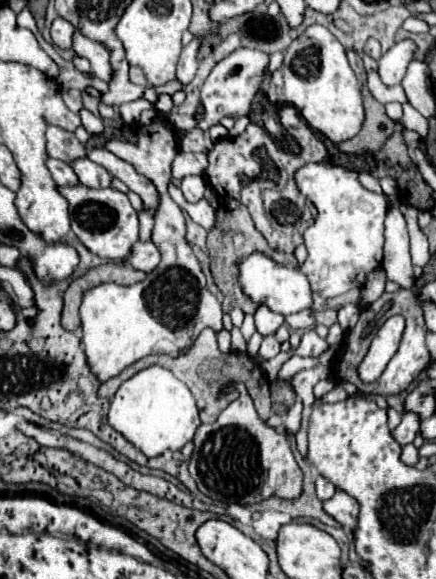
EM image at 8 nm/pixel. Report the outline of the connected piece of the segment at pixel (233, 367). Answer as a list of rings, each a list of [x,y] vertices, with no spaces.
[[[206,328],[200,332],[200,336],[196,338],[196,342],[186,350],[182,352],[180,356],[172,358],[172,356],[166,356],[166,354],[152,354],[152,356],[144,356],[142,360],[130,364],[128,368],[124,368],[118,376],[106,380],[100,384],[98,388],[98,396],[100,398],[112,398],[116,394],[116,390],[120,388],[120,384],[124,380],[128,380],[130,376],[134,376],[136,372],[152,366],[152,364],[158,364],[158,366],[164,366],[168,368],[178,380],[182,380],[188,390],[192,392],[192,396],[196,398],[196,404],[198,404],[198,410],[200,410],[200,420],[202,422],[214,422],[218,418],[218,414],[232,402],[238,398],[238,392],[230,392],[228,396],[224,396],[222,400],[218,400],[218,388],[228,382],[228,380],[236,380],[236,382],[244,382],[246,388],[248,388],[248,394],[250,398],[254,400],[254,406],[256,406],[256,412],[262,420],[268,420],[268,416],[272,414],[270,410],[270,388],[268,388],[268,380],[266,376],[262,374],[260,366],[256,366],[256,362],[248,356],[248,354],[222,354],[216,346],[216,332],[212,328]]]

